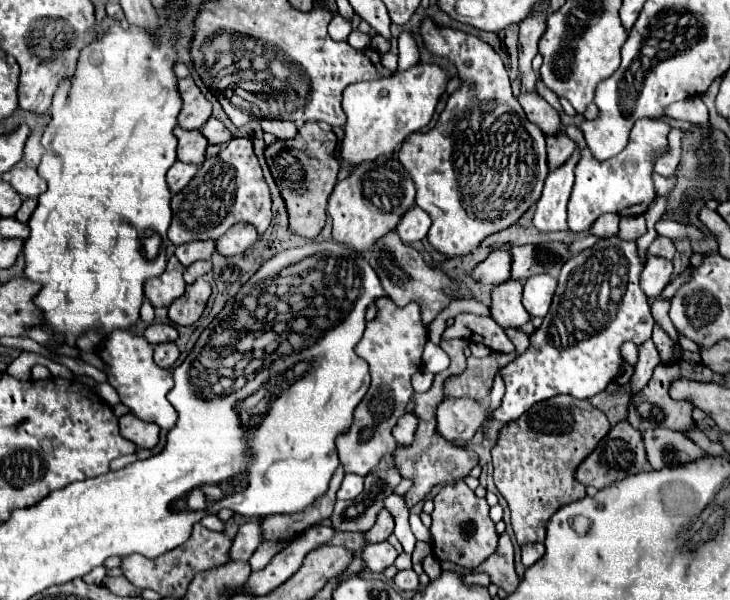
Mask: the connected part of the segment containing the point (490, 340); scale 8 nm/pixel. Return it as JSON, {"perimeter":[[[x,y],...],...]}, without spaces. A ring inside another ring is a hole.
{"perimeter":[[[469,313],[457,315],[455,323],[445,331],[449,331],[449,339],[463,337],[471,343],[483,343],[499,353],[511,353],[515,349],[505,331],[491,317],[469,315]]]}

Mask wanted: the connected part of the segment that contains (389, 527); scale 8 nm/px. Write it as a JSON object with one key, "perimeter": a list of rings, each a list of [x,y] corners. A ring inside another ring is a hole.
{"perimeter":[[[383,509],[379,513],[375,527],[371,527],[371,531],[367,531],[365,537],[367,537],[367,543],[371,543],[371,541],[375,543],[375,541],[385,541],[391,533],[393,533],[393,517],[389,515],[387,509]]]}

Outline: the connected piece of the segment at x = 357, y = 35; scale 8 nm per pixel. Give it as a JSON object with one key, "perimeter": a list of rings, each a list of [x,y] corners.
{"perimeter":[[[354,29],[350,33],[347,42],[355,49],[357,50],[363,50],[370,46],[371,44],[371,36],[368,34],[365,34],[359,29]]]}

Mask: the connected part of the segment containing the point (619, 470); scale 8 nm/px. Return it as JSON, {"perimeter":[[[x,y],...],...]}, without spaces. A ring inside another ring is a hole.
{"perimeter":[[[625,419],[625,421],[619,421],[615,427],[611,427],[611,431],[605,435],[605,439],[599,441],[599,447],[595,447],[595,451],[579,465],[575,477],[585,487],[593,485],[597,489],[603,489],[629,475],[645,471],[647,465],[649,465],[649,461],[647,461],[647,453],[645,453],[643,435],[641,435],[641,431],[633,429],[633,425]]]}

